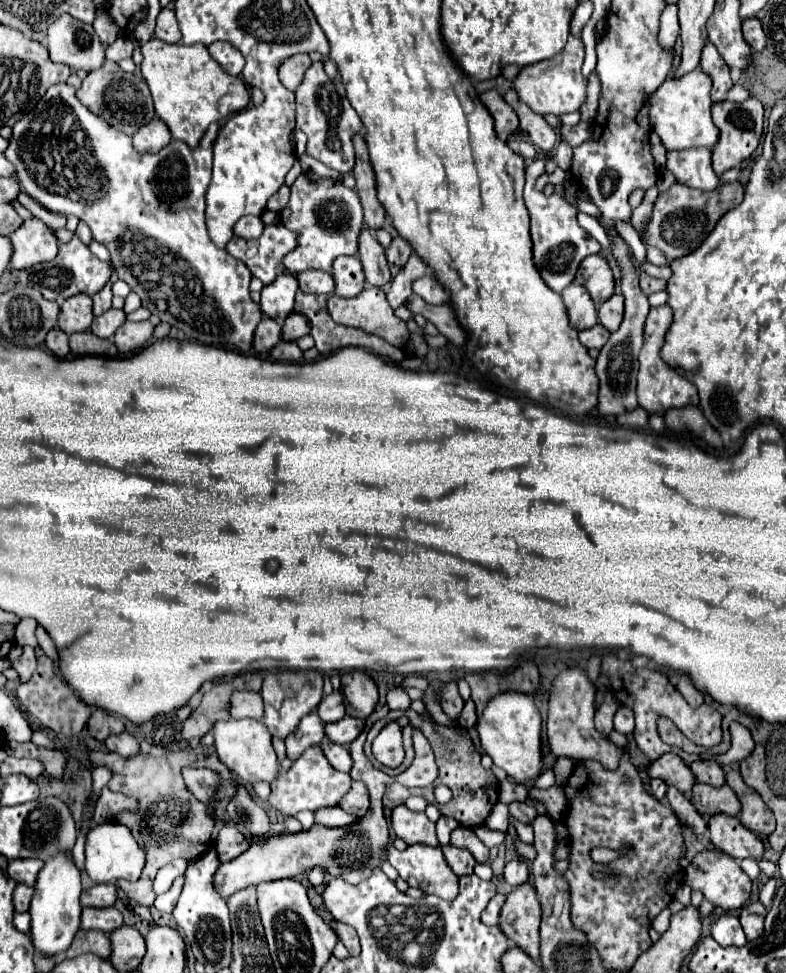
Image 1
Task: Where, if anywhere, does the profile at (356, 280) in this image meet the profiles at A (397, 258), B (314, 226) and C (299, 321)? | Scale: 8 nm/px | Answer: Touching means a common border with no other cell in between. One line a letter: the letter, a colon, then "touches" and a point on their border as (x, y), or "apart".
A: apart
B: touches (346, 254)
C: apart

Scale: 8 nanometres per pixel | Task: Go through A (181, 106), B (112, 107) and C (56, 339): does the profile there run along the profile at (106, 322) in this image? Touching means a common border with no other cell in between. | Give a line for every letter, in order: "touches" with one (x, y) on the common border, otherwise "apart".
A: apart
B: apart
C: apart

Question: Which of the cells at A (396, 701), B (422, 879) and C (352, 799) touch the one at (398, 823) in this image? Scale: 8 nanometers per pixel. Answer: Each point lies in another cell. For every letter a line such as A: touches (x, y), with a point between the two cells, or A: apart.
A: apart
B: touches (424, 843)
C: apart

